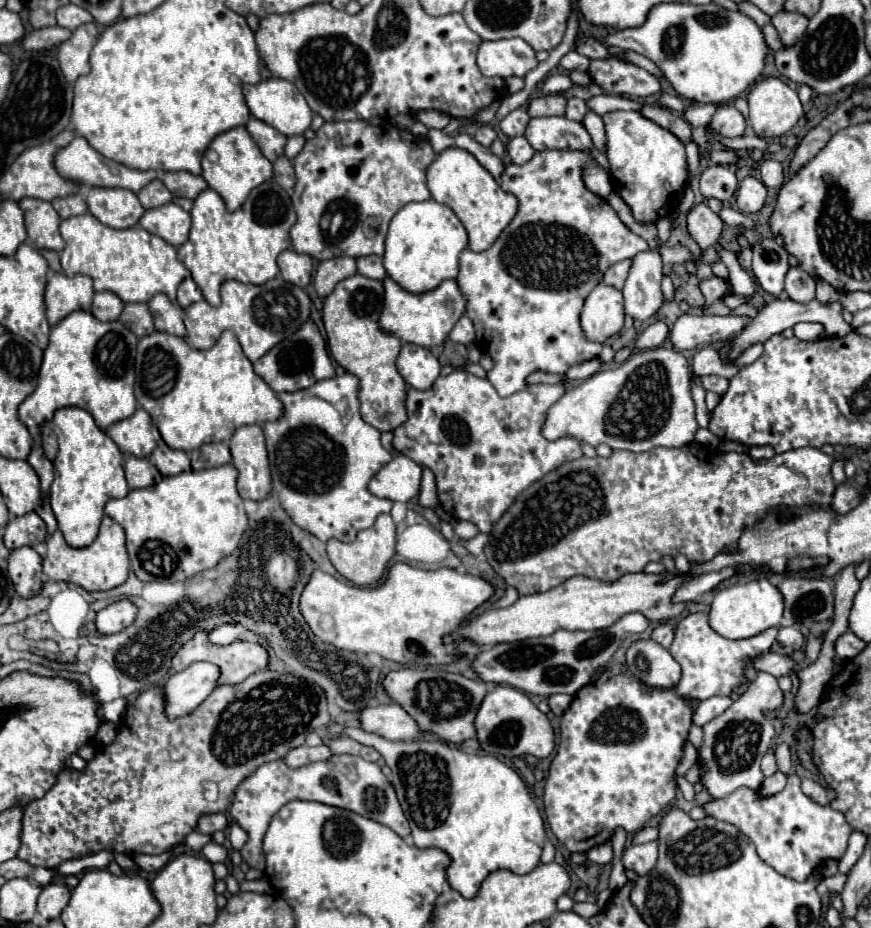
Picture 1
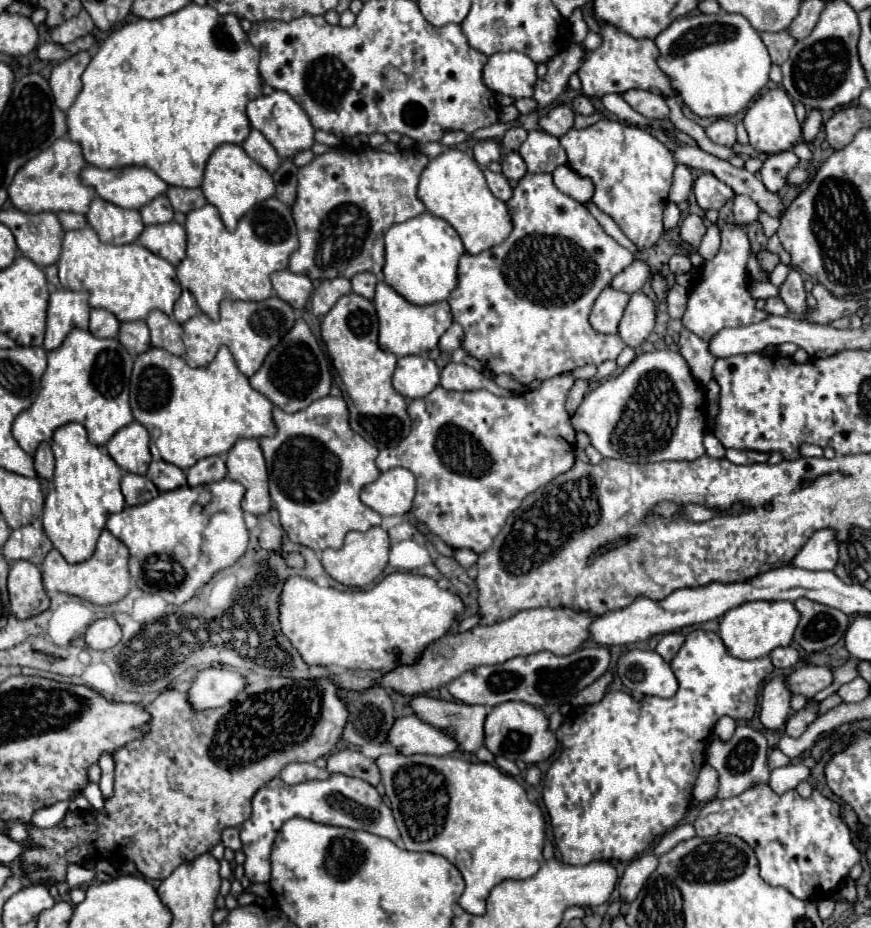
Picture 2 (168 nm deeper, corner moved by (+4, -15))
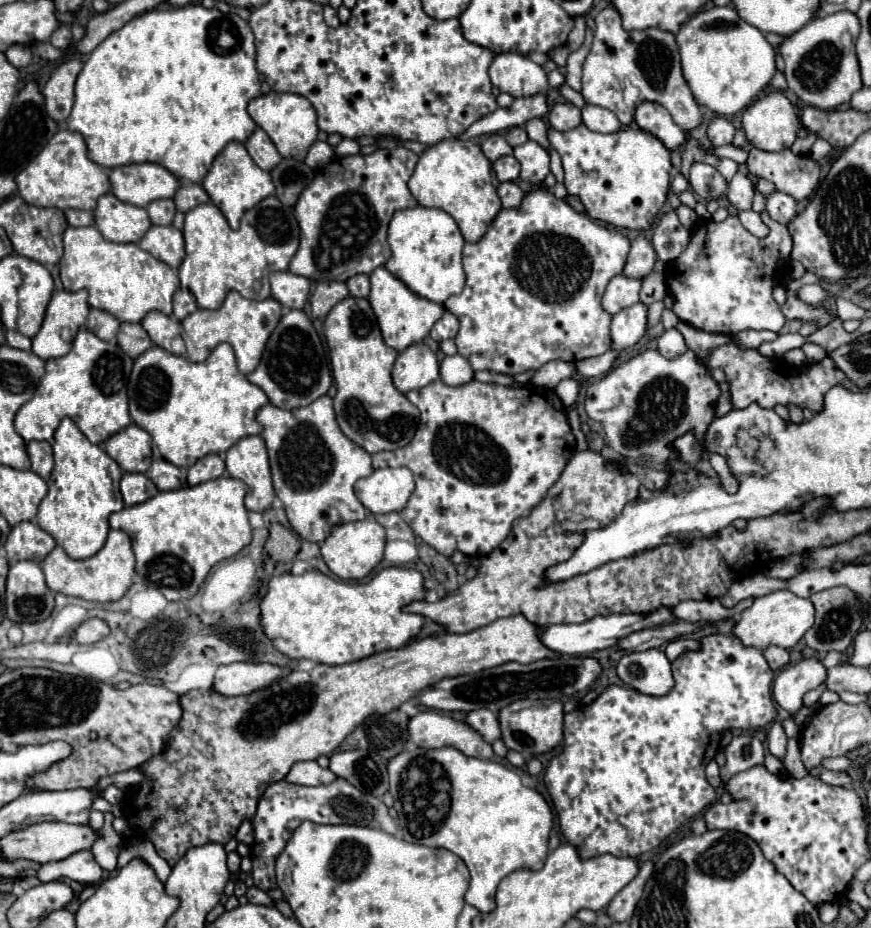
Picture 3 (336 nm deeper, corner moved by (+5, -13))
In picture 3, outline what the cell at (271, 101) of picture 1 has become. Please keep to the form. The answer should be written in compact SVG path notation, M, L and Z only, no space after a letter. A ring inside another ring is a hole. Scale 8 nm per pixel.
M269 92L265 96L259 96L249 102L249 116L255 120L259 128L263 128L269 138L273 138L273 144L277 146L279 154L283 158L297 158L305 160L311 144L317 140L317 112L313 104L299 96L299 94L279 94L279 92Z

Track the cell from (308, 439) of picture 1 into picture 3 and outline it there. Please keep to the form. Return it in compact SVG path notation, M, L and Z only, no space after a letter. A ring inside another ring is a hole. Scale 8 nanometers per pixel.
M329 396L295 410L265 404L257 412L257 422L263 424L261 436L269 450L275 494L285 504L287 518L301 538L323 542L335 526L365 520L367 510L357 500L353 484L373 472L371 454L341 434Z

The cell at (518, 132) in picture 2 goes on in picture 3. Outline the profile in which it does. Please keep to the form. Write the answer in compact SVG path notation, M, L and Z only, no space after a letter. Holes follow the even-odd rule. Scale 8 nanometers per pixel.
M517 126L517 128L507 130L505 138L507 138L507 142L509 142L513 148L515 148L515 146L521 146L521 144L525 144L525 142L529 140L529 138L527 138L527 132L525 132L523 126Z

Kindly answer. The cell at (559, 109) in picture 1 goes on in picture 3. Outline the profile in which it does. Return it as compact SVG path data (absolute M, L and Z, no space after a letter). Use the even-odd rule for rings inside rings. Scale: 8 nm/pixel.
M555 104L551 110L549 110L549 124L551 128L555 130L573 130L575 126L581 124L581 110L573 104Z

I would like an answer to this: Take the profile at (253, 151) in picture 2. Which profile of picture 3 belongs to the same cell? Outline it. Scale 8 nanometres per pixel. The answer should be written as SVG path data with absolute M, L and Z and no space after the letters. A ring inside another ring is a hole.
M257 128L251 134L251 138L245 142L245 148L247 148L249 156L255 160L255 164L261 166L263 170L271 170L273 166L277 166L281 162L281 154L277 152L277 148L271 142L271 138L267 136L267 132L261 128Z

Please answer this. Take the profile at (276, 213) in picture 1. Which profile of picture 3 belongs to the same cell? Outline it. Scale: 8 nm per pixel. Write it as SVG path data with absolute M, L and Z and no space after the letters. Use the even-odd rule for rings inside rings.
M275 196L261 200L241 220L239 230L231 230L221 210L207 202L185 214L185 246L187 258L193 264L189 290L197 298L199 308L215 310L225 300L229 290L237 290L249 300L269 298L269 274L287 270L293 254L299 248L299 226L293 208L283 206Z

